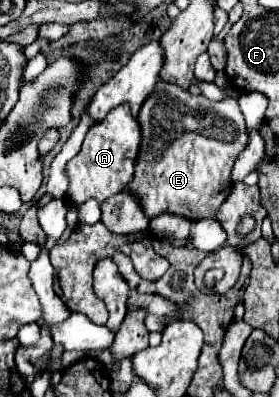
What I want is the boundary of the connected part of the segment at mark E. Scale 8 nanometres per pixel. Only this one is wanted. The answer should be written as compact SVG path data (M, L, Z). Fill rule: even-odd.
M160 79L142 103L138 119L144 133L142 151L138 153L134 183L126 191L140 197L146 217L176 213L190 221L216 219L218 207L232 191L232 165L248 143L238 99L228 95L222 101L210 101Z

